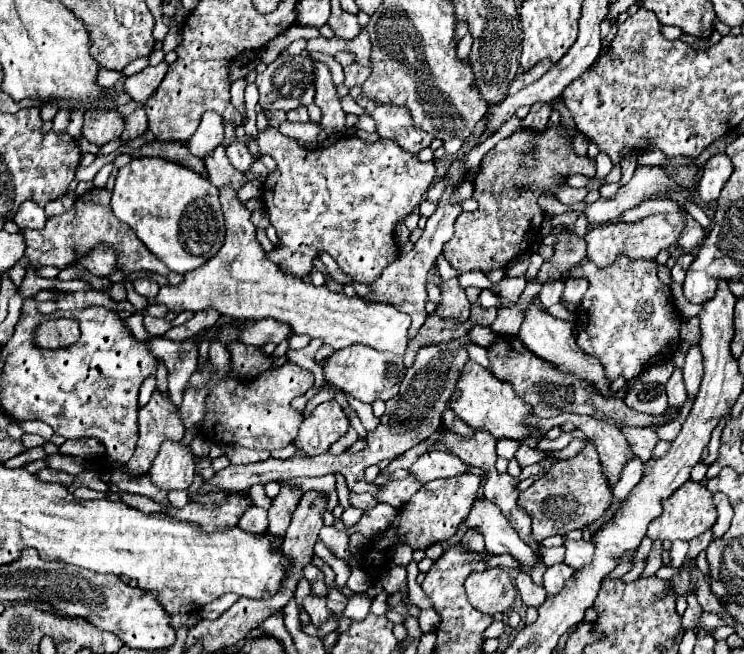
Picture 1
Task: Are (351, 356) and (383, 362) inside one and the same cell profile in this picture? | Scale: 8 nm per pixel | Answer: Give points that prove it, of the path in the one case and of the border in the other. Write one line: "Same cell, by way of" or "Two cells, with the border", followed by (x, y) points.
Same cell, by way of (367, 354)

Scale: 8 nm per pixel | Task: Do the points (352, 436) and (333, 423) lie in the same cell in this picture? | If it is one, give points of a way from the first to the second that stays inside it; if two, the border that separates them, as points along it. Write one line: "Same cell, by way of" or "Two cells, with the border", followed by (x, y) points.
Two cells, with the border (327, 453), (331, 445), (333, 443), (336, 443), (336, 441), (338, 441), (343, 435), (345, 435), (349, 428), (351, 427)

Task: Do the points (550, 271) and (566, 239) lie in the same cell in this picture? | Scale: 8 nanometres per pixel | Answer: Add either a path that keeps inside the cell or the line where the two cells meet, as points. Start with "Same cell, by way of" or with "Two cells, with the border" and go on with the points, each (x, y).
Same cell, by way of (560, 256)

